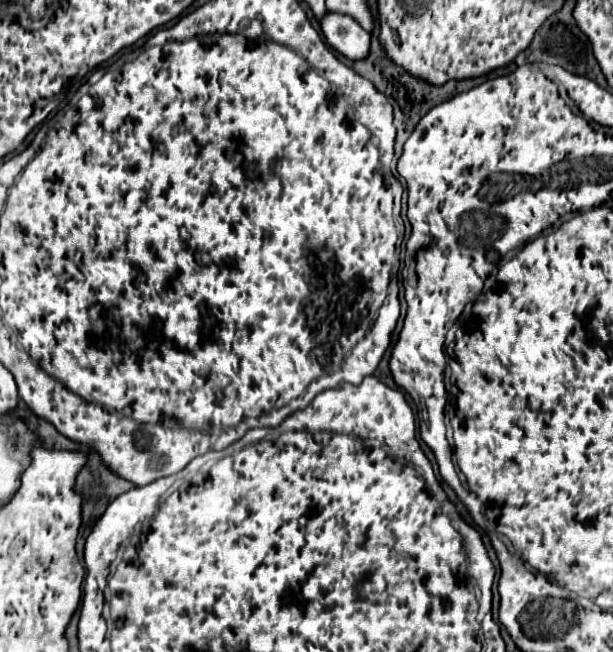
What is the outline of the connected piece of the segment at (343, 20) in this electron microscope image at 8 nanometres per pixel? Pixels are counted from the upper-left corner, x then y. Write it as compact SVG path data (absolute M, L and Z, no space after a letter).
M327 13L321 21L327 43L351 61L363 61L369 57L371 37L353 21L341 13Z

